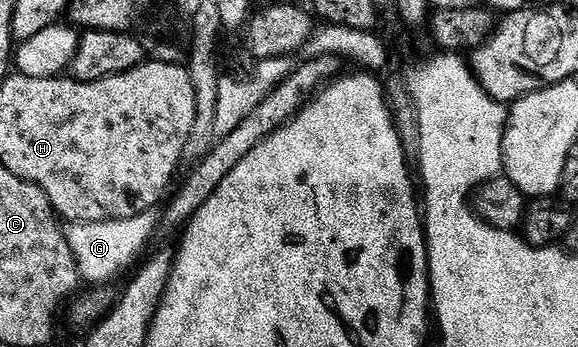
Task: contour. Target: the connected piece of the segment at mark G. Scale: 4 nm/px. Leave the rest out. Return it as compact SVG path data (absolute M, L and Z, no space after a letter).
M154 210L143 211L140 215L128 219L110 219L100 223L68 222L65 227L65 240L72 254L75 255L75 265L79 270L80 280L87 285L107 285L103 283L109 282L126 263L131 263L138 257L139 250L142 249L143 242L150 237L155 223L157 227L157 215Z

